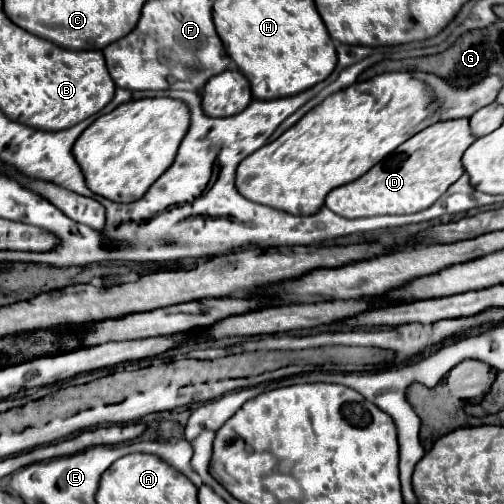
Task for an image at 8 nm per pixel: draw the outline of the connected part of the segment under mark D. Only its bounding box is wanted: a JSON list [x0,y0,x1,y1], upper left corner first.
[326,119,476,219]

